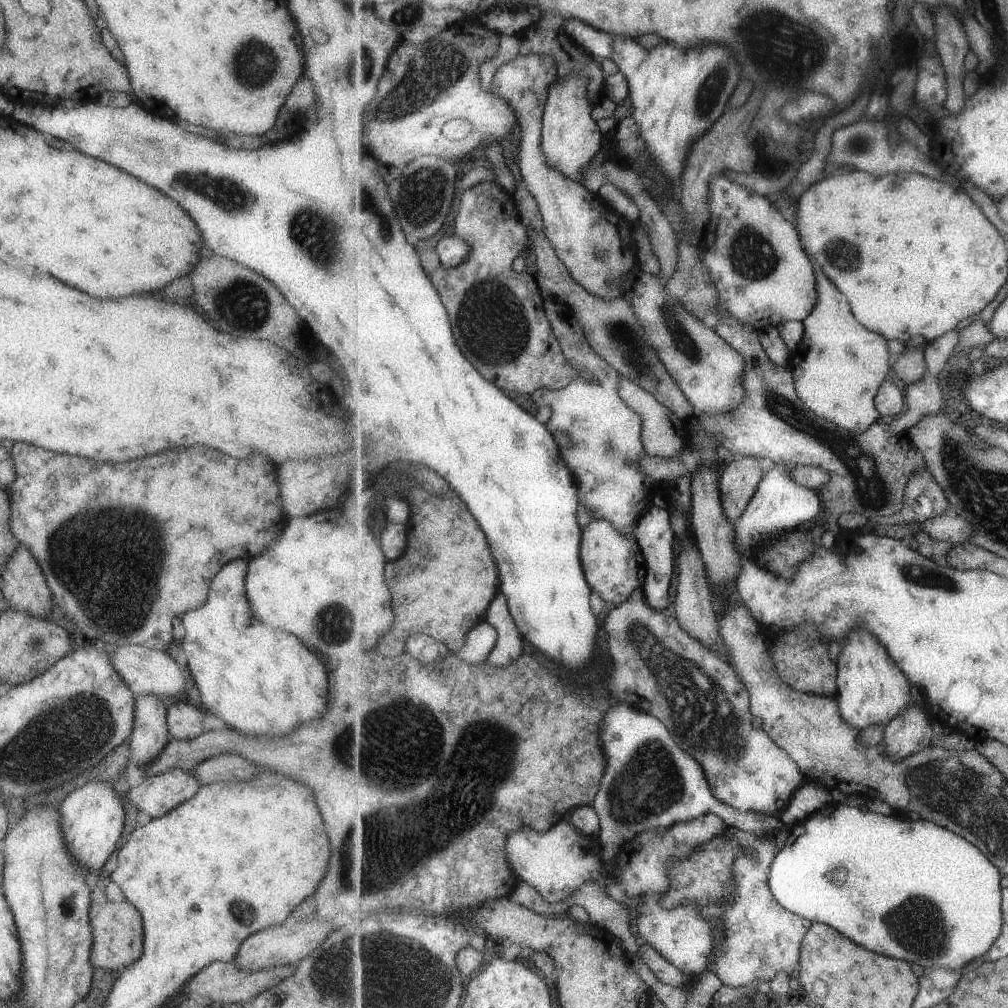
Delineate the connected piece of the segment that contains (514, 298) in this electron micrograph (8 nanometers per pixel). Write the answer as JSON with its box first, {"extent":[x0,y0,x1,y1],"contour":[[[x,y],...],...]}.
{"extent":[430,181,597,395],"contour":[[[487,181],[469,188],[460,196],[460,206],[454,223],[456,234],[473,246],[471,256],[469,260],[453,268],[447,268],[440,262],[430,277],[444,300],[445,308],[448,308],[449,318],[453,320],[457,344],[461,344],[465,356],[469,356],[469,360],[477,364],[477,370],[485,372],[485,376],[489,376],[489,380],[493,380],[497,388],[517,394],[532,395],[540,388],[560,389],[579,376],[597,382],[597,378],[587,368],[579,372],[565,356],[546,312],[545,298],[541,294],[537,275],[518,273],[513,268],[514,259],[524,254],[530,245],[530,231],[521,222],[513,196],[505,192],[496,181]]]}

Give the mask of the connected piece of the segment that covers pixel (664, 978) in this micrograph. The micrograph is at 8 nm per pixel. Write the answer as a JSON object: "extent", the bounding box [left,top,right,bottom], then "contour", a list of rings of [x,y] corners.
{"extent":[639,943,700,992],"contour":[[[647,943],[639,947],[640,957],[649,965],[649,968],[659,977],[659,980],[665,984],[670,984],[677,988],[683,988],[685,992],[691,992],[691,988],[697,984],[700,975],[688,974],[675,964],[671,964],[661,952]]]}

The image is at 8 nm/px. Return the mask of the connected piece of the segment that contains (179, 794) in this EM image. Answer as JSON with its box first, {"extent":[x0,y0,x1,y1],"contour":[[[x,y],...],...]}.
{"extent":[126,769,199,819],"contour":[[[179,769],[168,770],[155,776],[145,777],[138,786],[129,788],[126,793],[127,802],[137,812],[145,813],[149,819],[157,818],[173,810],[178,804],[189,800],[199,786],[199,780],[195,780],[195,776],[190,771],[183,772],[183,770]]]}

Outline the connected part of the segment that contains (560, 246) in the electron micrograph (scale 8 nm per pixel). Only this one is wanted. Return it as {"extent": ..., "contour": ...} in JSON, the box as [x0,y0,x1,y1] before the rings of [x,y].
{"extent":[491,51,630,300],"contour":[[[540,51],[529,56],[518,55],[501,64],[493,76],[491,90],[508,100],[517,112],[518,126],[521,128],[517,163],[526,188],[538,205],[547,238],[554,244],[559,258],[577,284],[605,300],[615,300],[625,290],[621,288],[621,282],[625,276],[630,276],[630,272],[625,269],[623,242],[619,236],[619,220],[623,222],[625,218],[613,211],[599,193],[591,192],[580,182],[563,176],[557,168],[553,168],[541,148],[549,88],[557,78],[557,60]]]}

